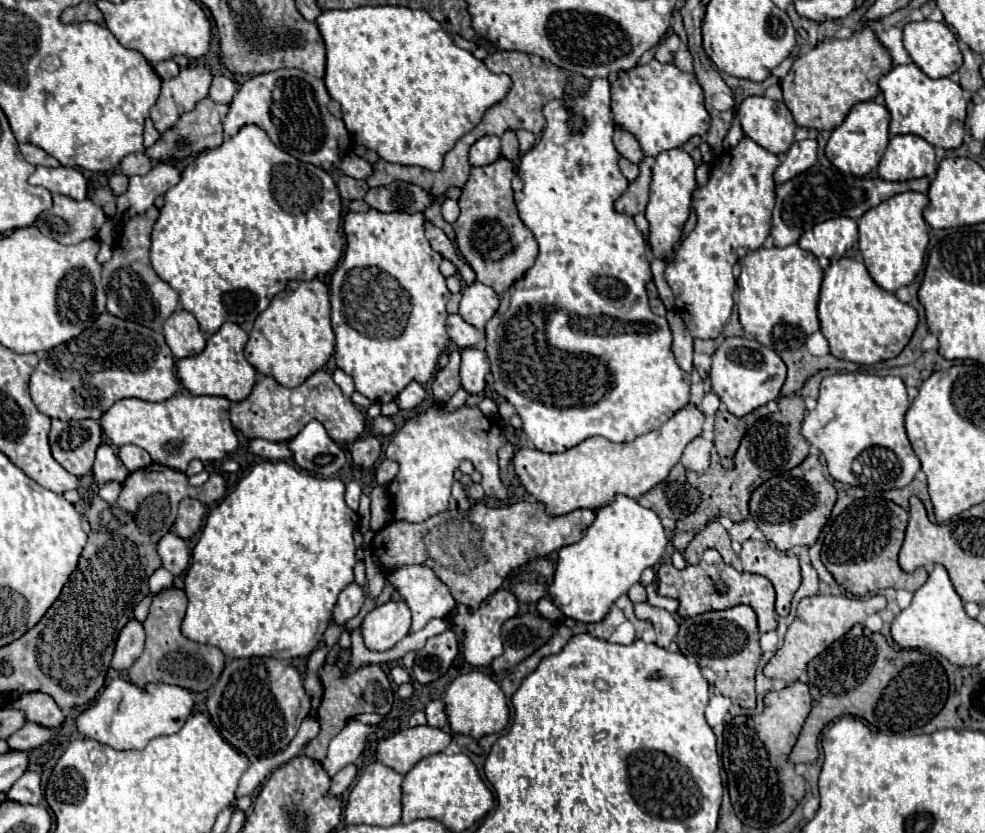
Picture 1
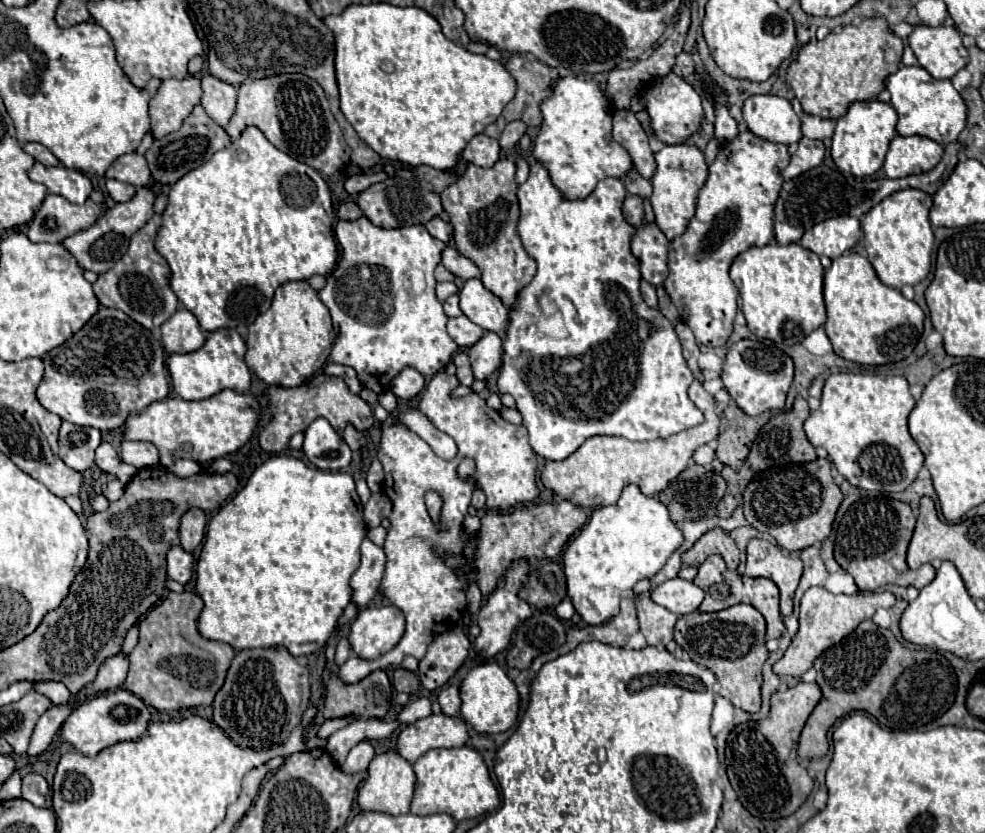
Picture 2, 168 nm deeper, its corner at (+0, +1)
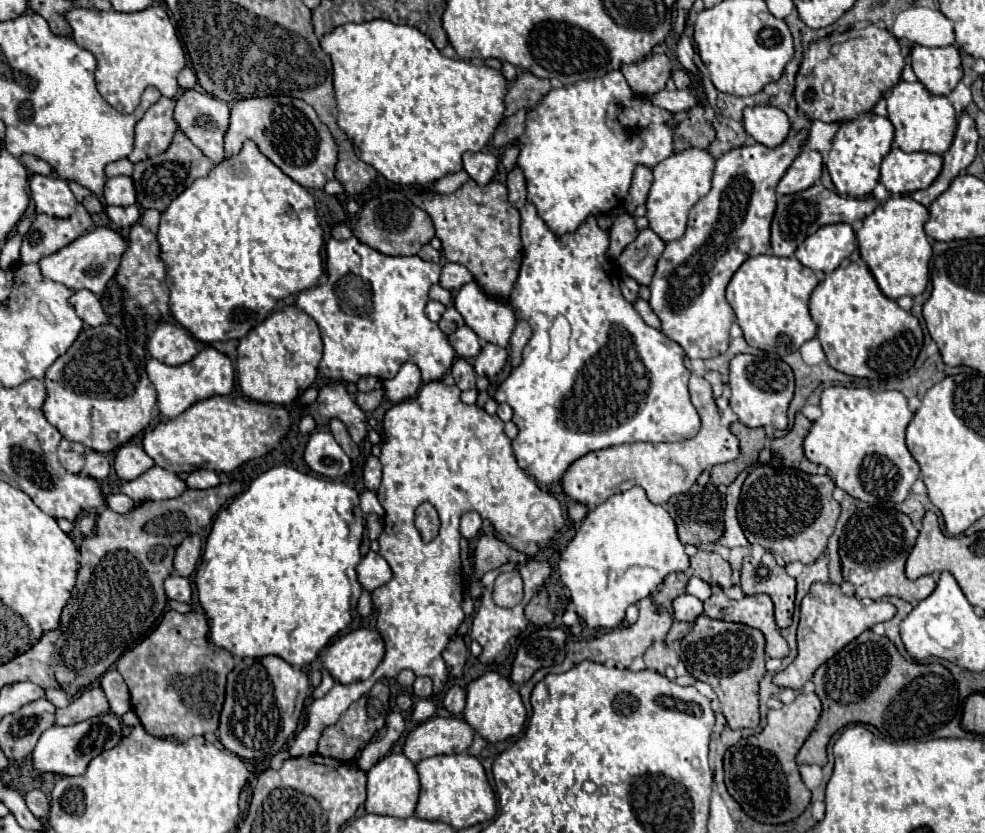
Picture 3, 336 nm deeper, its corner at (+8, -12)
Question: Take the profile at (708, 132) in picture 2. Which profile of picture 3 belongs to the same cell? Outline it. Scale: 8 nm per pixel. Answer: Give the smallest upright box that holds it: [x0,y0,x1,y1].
[673,106,715,152]

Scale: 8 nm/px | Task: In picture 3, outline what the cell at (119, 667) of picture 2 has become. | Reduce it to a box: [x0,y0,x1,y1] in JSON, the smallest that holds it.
[55,686,109,726]

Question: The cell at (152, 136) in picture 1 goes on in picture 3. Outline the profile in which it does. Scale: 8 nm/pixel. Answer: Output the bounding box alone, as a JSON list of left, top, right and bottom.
[105,158,133,178]

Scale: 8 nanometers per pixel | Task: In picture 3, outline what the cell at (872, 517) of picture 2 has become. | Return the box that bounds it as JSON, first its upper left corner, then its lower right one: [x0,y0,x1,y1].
[839,508,935,604]

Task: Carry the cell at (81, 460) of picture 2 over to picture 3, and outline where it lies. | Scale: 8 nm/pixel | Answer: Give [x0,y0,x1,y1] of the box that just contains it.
[59,440,85,474]

